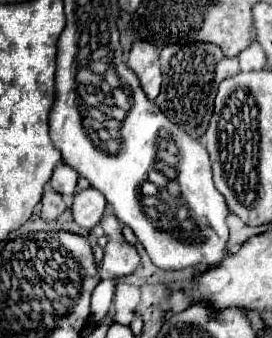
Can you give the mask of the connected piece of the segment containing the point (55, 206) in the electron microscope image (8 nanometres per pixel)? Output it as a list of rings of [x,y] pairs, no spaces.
[[[46,188],[42,194],[42,218],[44,220],[56,220],[66,208],[66,202],[62,196],[54,192],[54,188]]]

